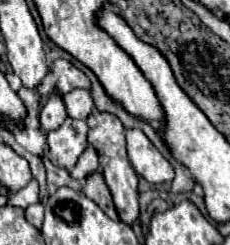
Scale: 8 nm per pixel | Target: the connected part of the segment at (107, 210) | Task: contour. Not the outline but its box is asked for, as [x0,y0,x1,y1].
[83,171,119,221]

